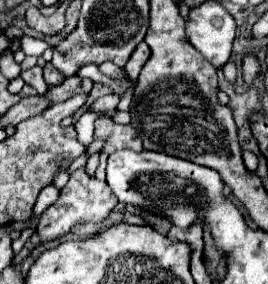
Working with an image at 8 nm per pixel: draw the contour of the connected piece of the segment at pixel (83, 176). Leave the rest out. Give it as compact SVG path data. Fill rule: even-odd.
M78 168L78 170L74 170L74 172L70 174L68 184L60 190L58 200L42 212L42 218L40 218L40 224L38 224L36 234L38 234L38 238L40 238L42 242L58 240L58 238L70 234L72 228L78 226L78 224L104 222L104 220L110 216L110 212L114 210L116 204L118 204L118 200L112 196L110 188L108 188L104 182L88 176L86 168Z

